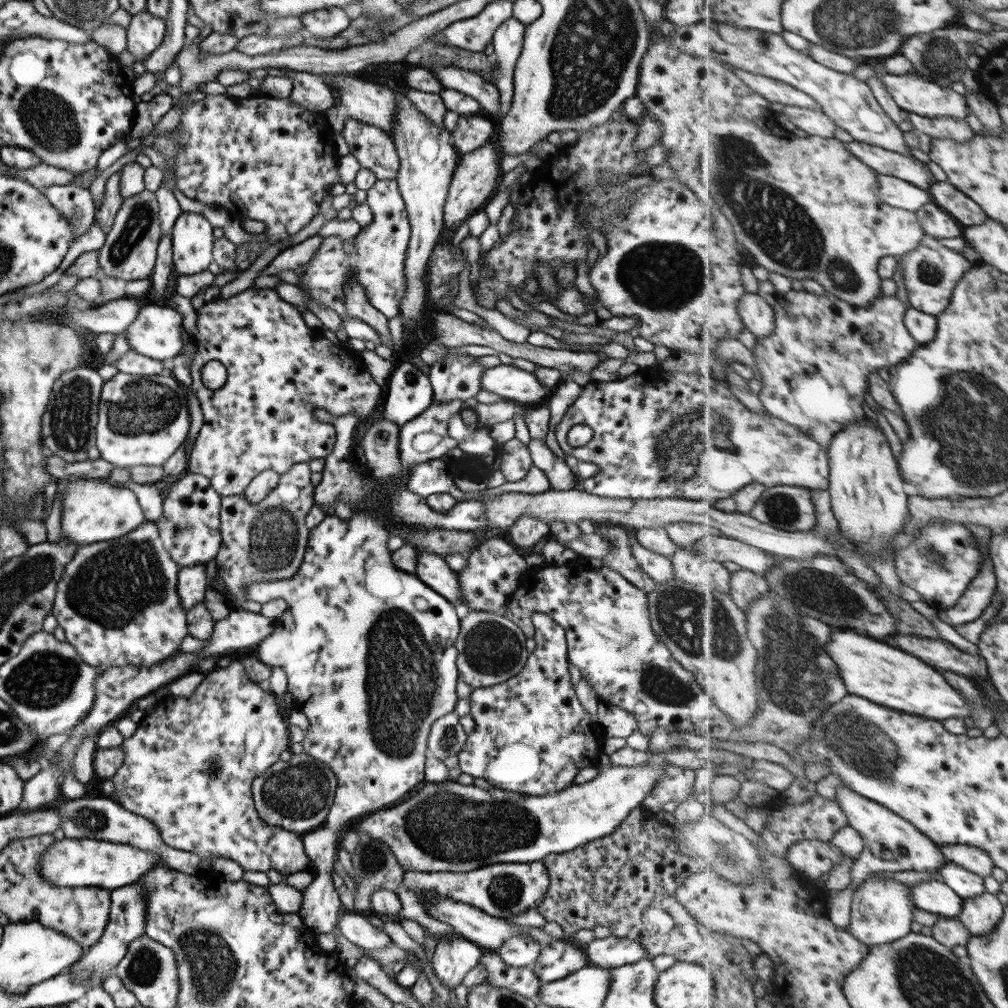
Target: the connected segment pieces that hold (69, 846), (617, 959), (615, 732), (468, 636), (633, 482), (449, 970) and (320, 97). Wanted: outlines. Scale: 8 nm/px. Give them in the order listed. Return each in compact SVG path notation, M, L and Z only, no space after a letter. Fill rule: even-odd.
M64 838L63 840L55 841L54 845L43 854L41 870L39 871L45 878L45 881L59 887L96 887L113 891L114 889L136 883L159 860L161 860L161 856L158 853L140 850L130 844L114 844L114 842L95 839Z
M612 934L605 938L595 938L587 945L587 959L591 965L600 968L611 969L624 964L634 964L642 959L651 959L641 944Z
M599 702L597 721L606 738L626 738L639 730L637 720L619 706Z
M469 610L468 616L460 620L460 633L455 640L457 667L462 680L472 687L492 687L517 676L529 657L524 632L506 619L502 613Z
M692 364L684 374L672 374L658 366L640 368L638 373L616 381L592 380L581 389L578 398L556 425L554 434L566 455L574 456L578 462L592 462L598 466L598 473L584 479L579 486L580 490L590 494L632 500L683 498L701 500L707 507L713 507L722 499L736 496L752 483L762 483L767 487L788 485L811 489L830 488L831 457L828 448L824 448L813 435L776 418L767 409L765 415L750 411L734 396L722 377L703 366ZM576 424L589 426L594 431L592 440L584 446L573 447L566 438L570 427Z
M458 934L436 937L435 951L430 957L433 972L454 990L464 975L481 962L483 949Z
M286 67L279 68L288 77L292 78L292 101L310 111L328 113L336 105L337 99L329 86L324 84L322 77L311 73L292 71Z

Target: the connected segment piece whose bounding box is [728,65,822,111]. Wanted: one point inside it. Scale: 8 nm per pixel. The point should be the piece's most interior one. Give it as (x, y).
(776, 91)

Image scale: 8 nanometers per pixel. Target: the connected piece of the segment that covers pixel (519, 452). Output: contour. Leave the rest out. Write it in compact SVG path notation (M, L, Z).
M514 437L504 443L504 453L499 458L499 470L508 482L522 480L533 465L529 448Z

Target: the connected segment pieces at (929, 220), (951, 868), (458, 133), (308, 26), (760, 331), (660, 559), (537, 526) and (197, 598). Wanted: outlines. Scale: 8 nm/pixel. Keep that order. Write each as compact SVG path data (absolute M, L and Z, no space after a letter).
M936 202L928 203L917 213L928 235L937 239L964 236L964 226Z
M949 862L947 866L942 868L941 873L944 875L944 880L966 900L977 898L986 892L984 876L980 876L955 862Z
M462 115L458 119L456 130L451 132L451 142L458 154L466 154L488 143L495 132L487 116Z
M340 7L316 9L303 12L299 18L308 35L315 40L335 37L350 26L350 17Z
M749 293L743 299L743 311L744 322L756 337L772 336L777 331L777 312L760 294Z
M634 534L629 536L629 541L636 563L642 566L642 571L651 576L652 581L656 583L668 582L675 578L670 557L661 556L644 548Z
M519 516L519 519L508 528L508 534L520 554L528 556L537 547L551 537L551 528L535 516Z
M194 564L179 568L176 592L186 612L204 601L206 590L210 587L206 582L206 566L207 564Z

